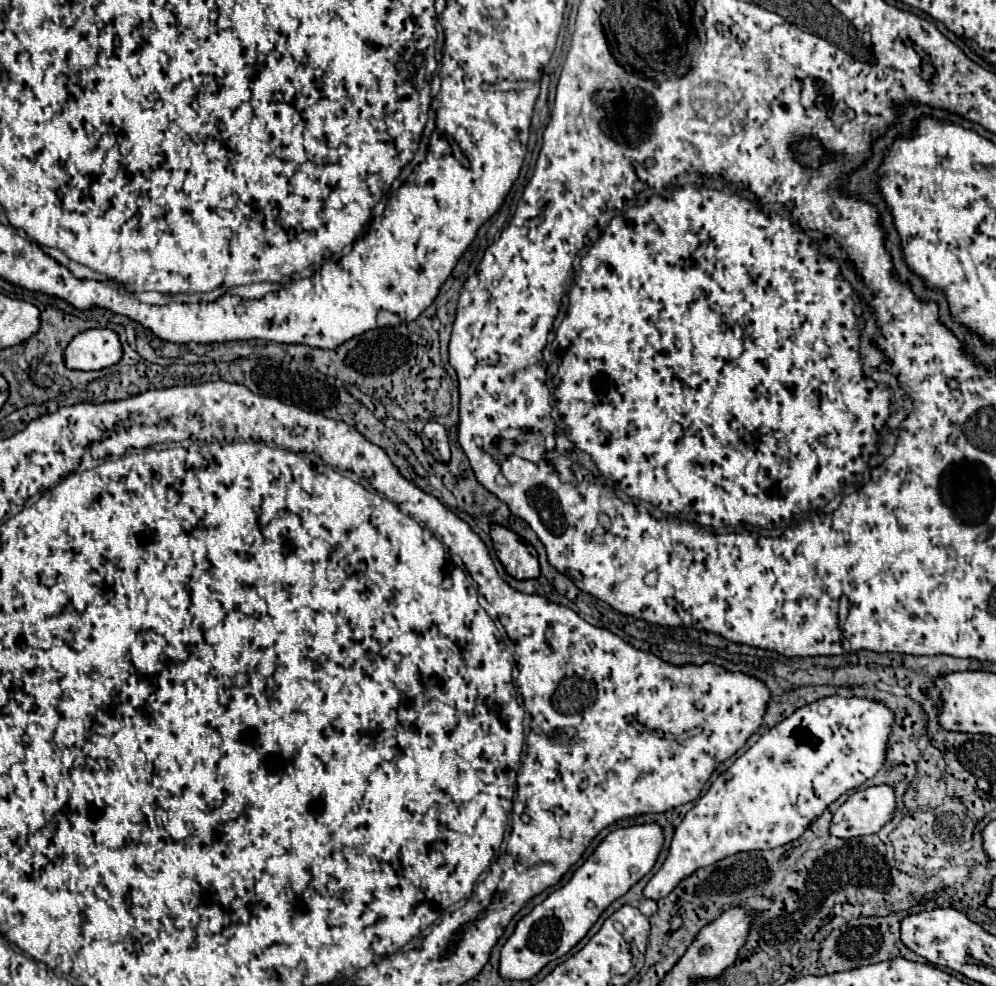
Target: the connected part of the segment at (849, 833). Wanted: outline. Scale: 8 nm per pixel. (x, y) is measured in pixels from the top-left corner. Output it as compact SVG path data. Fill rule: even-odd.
M871 786L855 792L833 814L829 832L839 840L877 834L895 812L895 794L891 786Z

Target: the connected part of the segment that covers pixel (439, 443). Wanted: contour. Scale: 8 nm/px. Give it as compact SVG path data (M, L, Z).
M427 422L423 432L421 432L421 440L425 450L437 460L437 462L449 462L451 454L449 454L449 442L447 442L447 432L439 422Z

